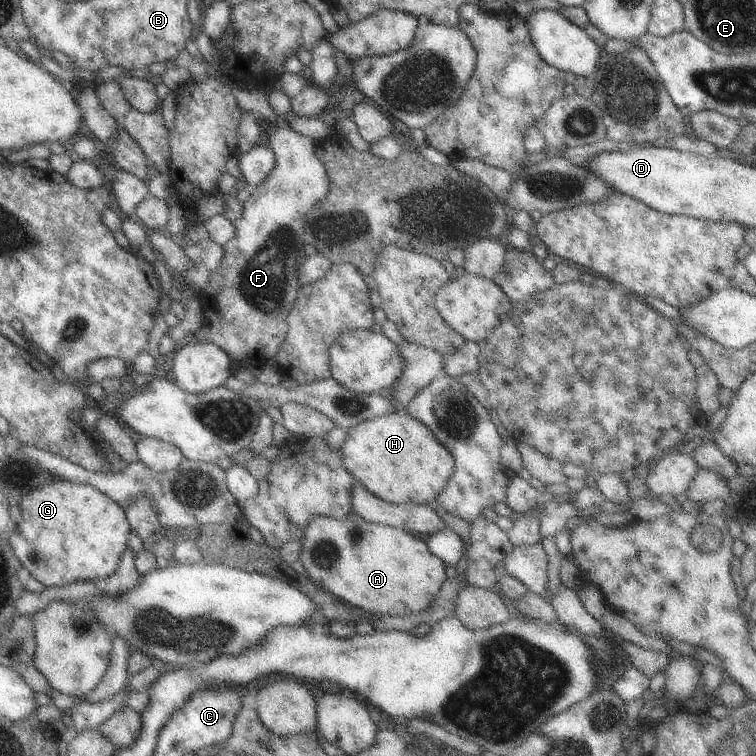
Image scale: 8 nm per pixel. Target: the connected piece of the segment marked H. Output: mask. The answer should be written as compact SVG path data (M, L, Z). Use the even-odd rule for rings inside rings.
M406 411L375 416L350 427L341 457L355 481L374 496L396 505L431 505L446 488L455 467L450 450L436 440L430 428Z

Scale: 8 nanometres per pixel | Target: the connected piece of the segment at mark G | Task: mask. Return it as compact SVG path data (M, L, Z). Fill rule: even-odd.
M52 478L48 484L32 490L22 500L22 516L7 531L9 544L18 560L30 574L45 587L66 587L81 581L101 583L113 572L128 547L131 526L125 515L125 506L116 504L106 494L90 485ZM46 546L52 546L46 550Z

